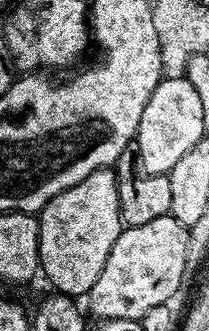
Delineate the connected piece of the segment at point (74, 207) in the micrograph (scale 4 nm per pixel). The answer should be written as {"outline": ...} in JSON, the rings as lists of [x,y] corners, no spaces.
{"outline":[[[98,168],[93,170],[93,174],[89,174],[89,178],[81,178],[81,182],[77,182],[77,186],[73,186],[69,190],[65,190],[61,194],[57,194],[49,201],[37,216],[39,222],[39,267],[42,275],[47,275],[47,280],[52,284],[56,293],[70,296],[72,298],[86,297],[91,291],[93,282],[97,282],[97,278],[101,278],[101,270],[105,270],[105,258],[109,258],[109,250],[113,250],[113,242],[117,242],[119,233],[123,231],[125,225],[123,219],[119,217],[119,195],[117,194],[117,175],[111,168]]]}

